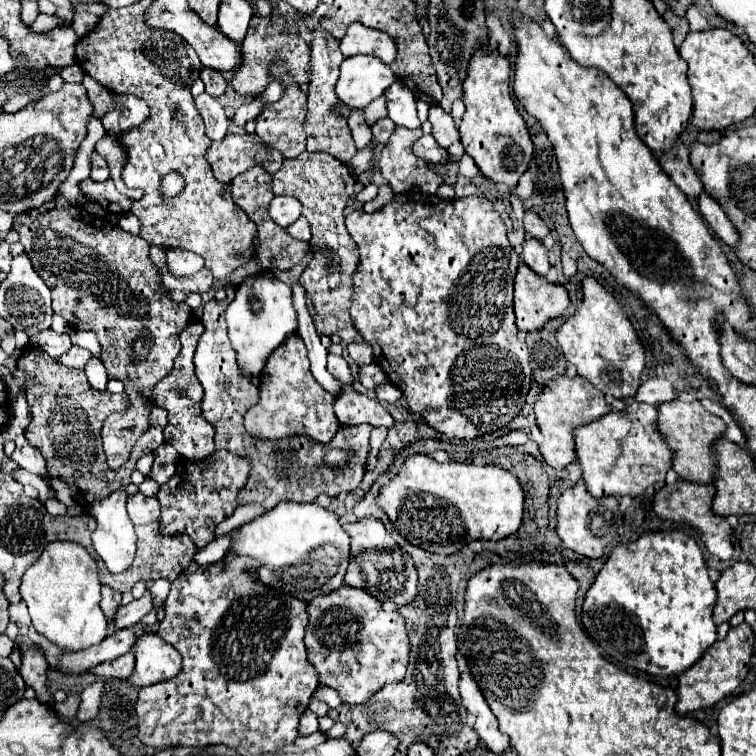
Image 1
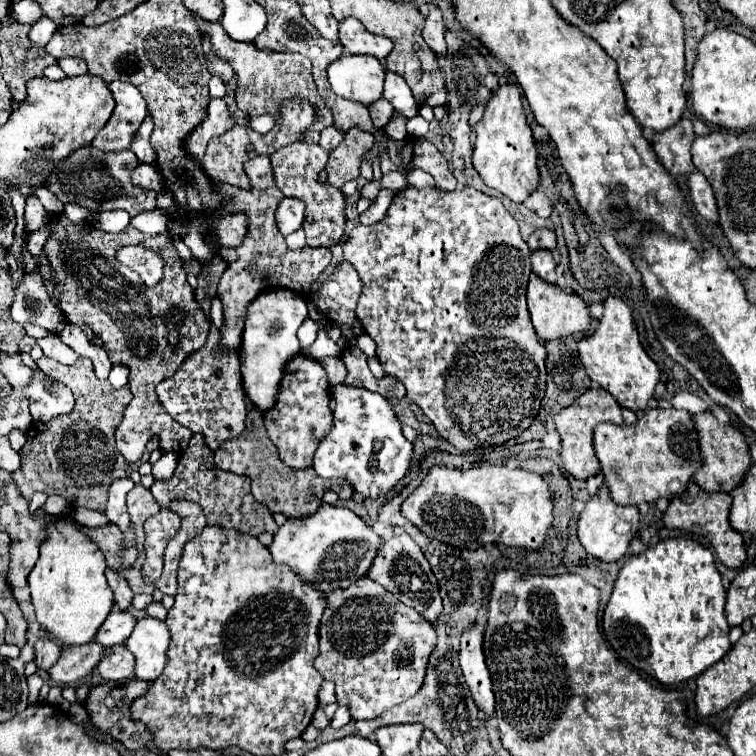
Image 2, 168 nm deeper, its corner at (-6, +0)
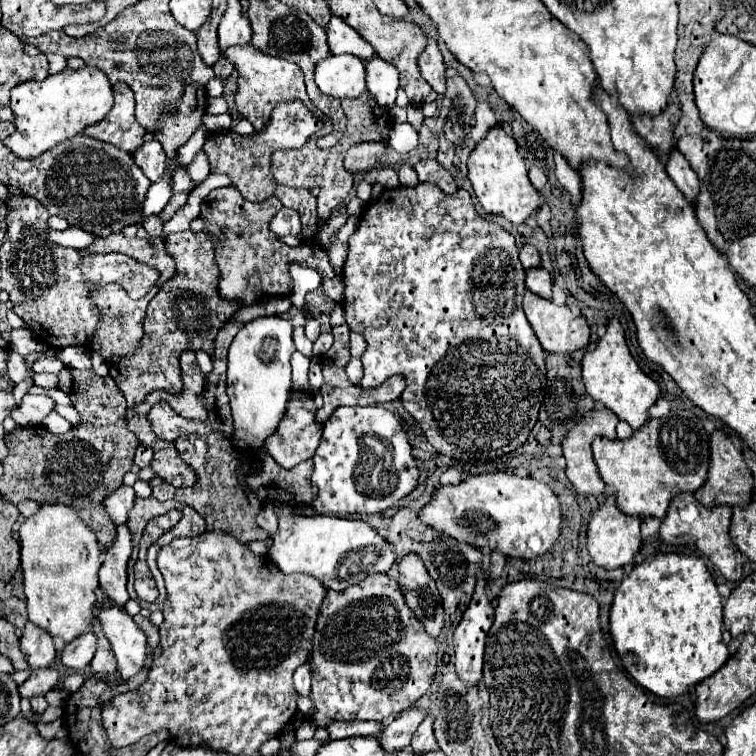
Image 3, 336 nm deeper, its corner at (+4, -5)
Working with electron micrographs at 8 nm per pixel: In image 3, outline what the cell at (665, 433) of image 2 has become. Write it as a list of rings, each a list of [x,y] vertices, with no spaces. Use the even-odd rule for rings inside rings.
[[[673,412],[667,418],[651,418],[645,426],[633,432],[627,440],[609,440],[603,436],[597,436],[593,440],[593,458],[599,468],[599,474],[603,482],[615,492],[615,502],[617,508],[625,514],[631,516],[655,516],[663,518],[667,512],[667,506],[673,496],[679,492],[693,492],[703,486],[707,480],[707,468],[709,468],[709,436],[707,430],[703,428],[703,438],[701,438],[701,422],[693,412]]]

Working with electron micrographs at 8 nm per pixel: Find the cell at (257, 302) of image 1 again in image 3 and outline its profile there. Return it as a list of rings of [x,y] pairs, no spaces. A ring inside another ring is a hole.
[[[259,316],[249,320],[241,332],[237,332],[237,336],[233,338],[231,346],[229,346],[229,354],[227,354],[227,396],[229,396],[229,404],[231,404],[231,414],[233,414],[233,424],[235,424],[235,432],[233,432],[233,444],[237,448],[243,450],[257,450],[263,446],[265,438],[271,436],[283,414],[287,408],[287,400],[291,394],[291,354],[295,352],[295,344],[293,344],[293,326],[281,318],[281,316]]]

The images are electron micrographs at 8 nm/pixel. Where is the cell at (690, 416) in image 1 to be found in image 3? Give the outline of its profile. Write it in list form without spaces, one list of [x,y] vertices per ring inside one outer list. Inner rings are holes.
[[[721,430],[709,432],[709,474],[707,474],[707,482],[693,494],[695,500],[701,502],[703,506],[717,506],[717,504],[745,506],[749,504],[751,494],[753,494],[753,476],[741,452]]]

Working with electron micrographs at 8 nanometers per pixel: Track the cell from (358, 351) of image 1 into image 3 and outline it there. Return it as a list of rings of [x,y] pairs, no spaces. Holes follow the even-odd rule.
[[[351,332],[351,356],[361,358],[363,352],[365,352],[365,346],[367,346],[365,338],[361,334],[357,334],[357,332]]]

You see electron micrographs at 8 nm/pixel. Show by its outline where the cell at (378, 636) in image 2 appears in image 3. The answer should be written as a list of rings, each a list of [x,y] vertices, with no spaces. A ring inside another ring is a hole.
[[[369,574],[363,582],[349,586],[341,592],[329,590],[317,618],[313,652],[311,652],[311,700],[315,704],[313,720],[325,726],[331,720],[373,720],[381,722],[389,716],[403,712],[407,706],[417,702],[435,674],[437,664],[437,642],[415,618],[413,610],[405,606],[397,580],[387,574]]]

